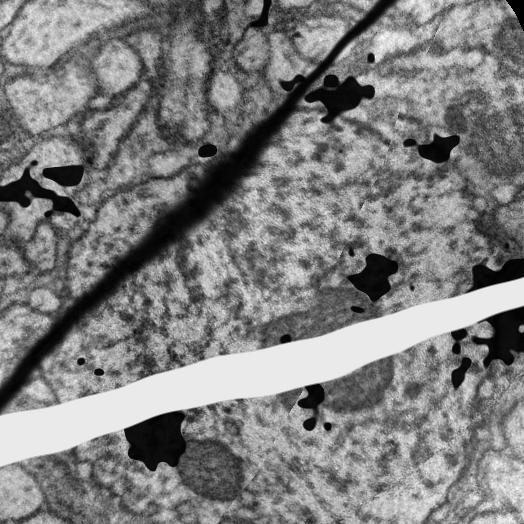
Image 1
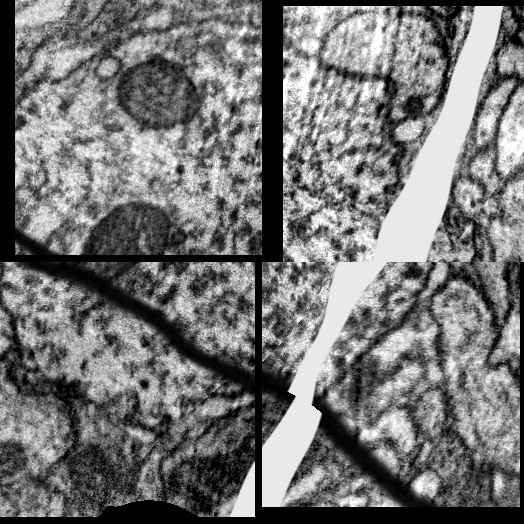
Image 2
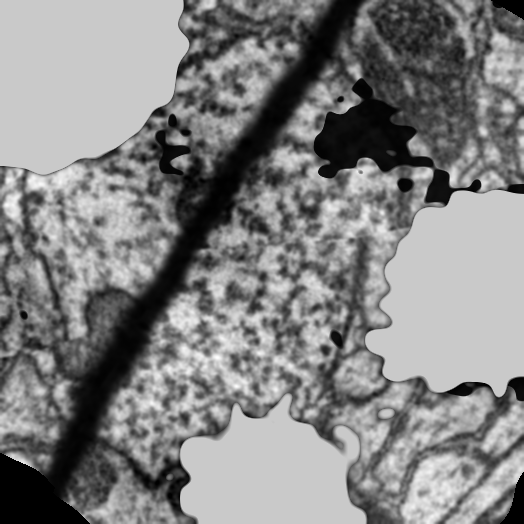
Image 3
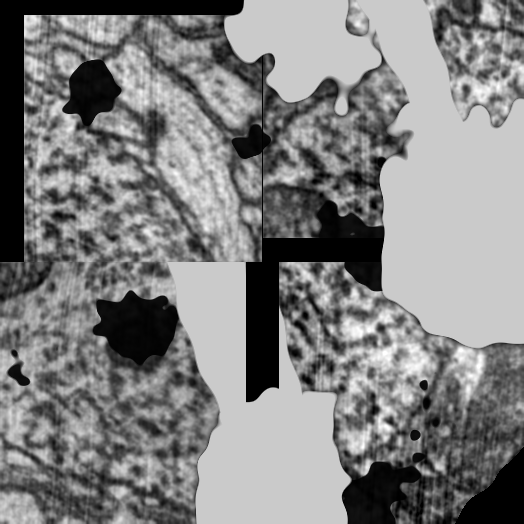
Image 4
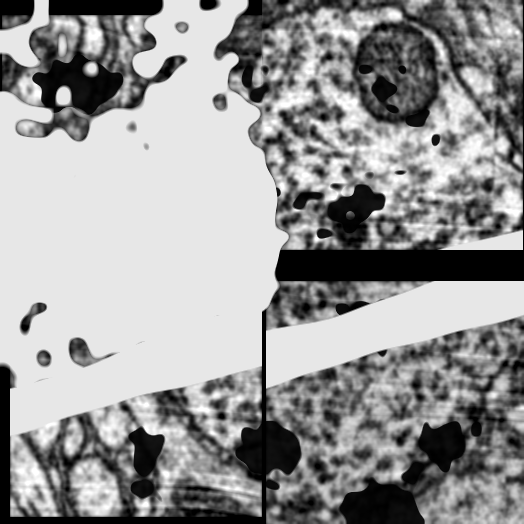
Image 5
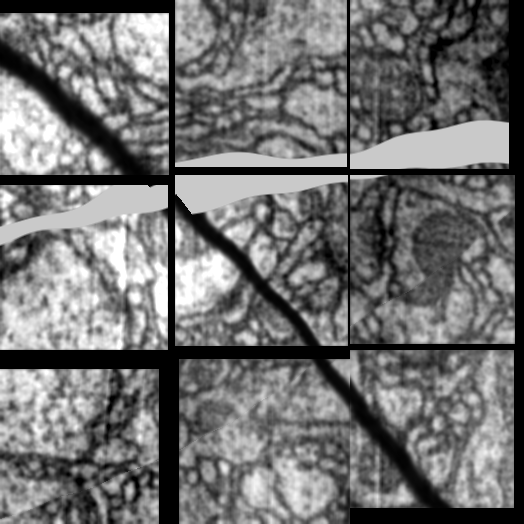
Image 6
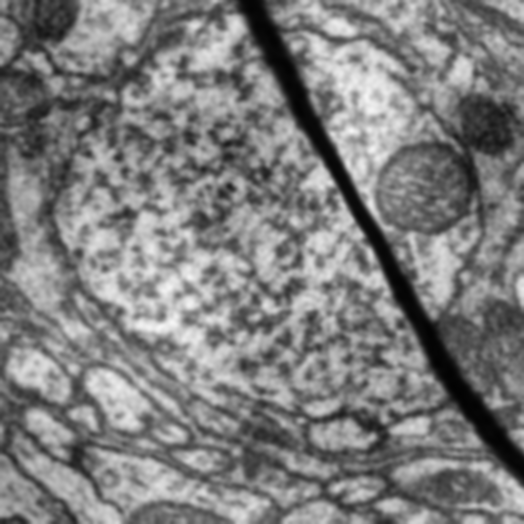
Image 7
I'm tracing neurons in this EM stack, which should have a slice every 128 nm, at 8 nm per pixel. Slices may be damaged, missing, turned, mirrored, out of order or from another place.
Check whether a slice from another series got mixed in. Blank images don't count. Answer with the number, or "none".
6

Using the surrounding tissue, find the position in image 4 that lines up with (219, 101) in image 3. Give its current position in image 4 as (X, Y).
(165, 457)

